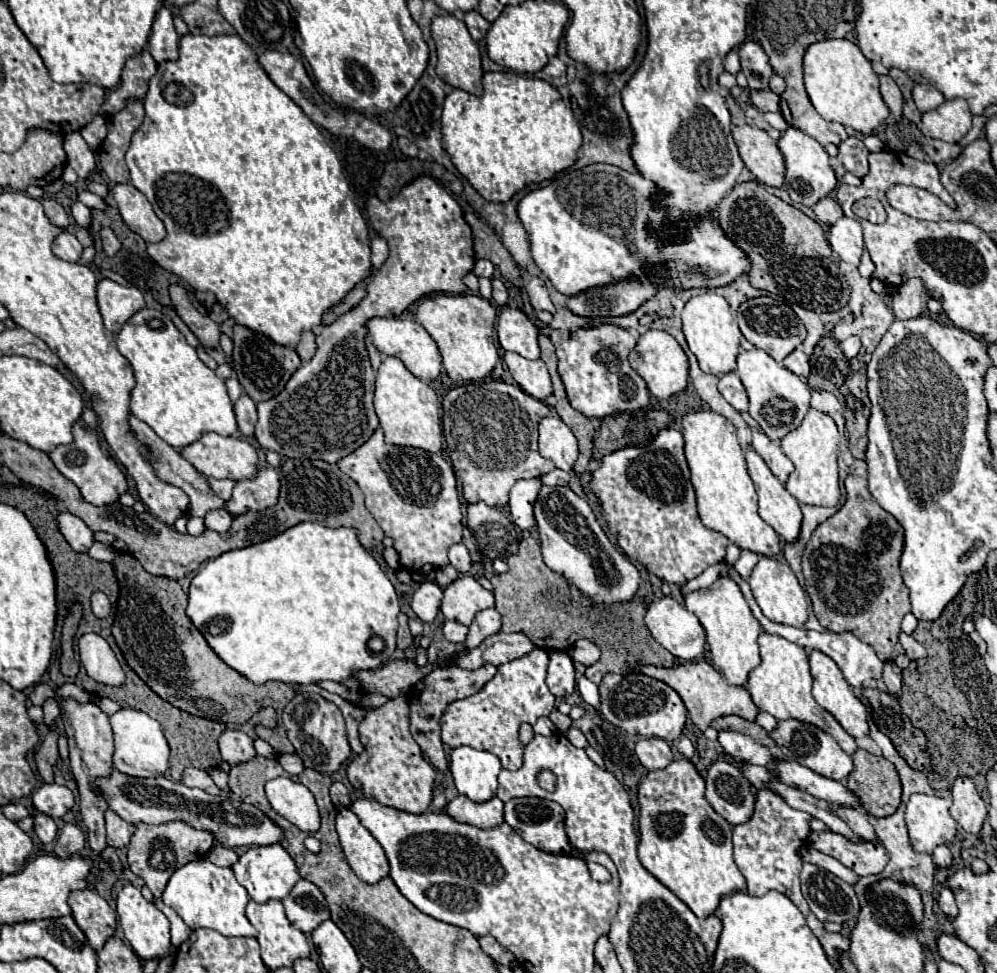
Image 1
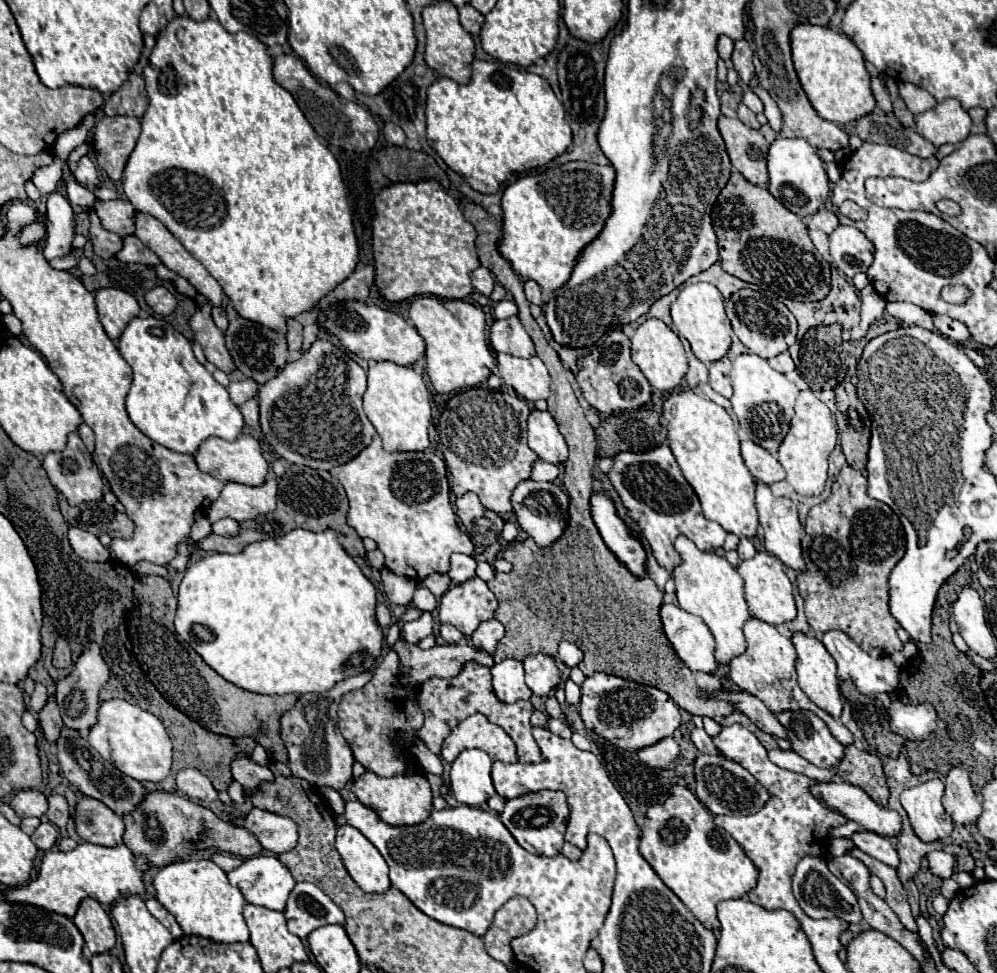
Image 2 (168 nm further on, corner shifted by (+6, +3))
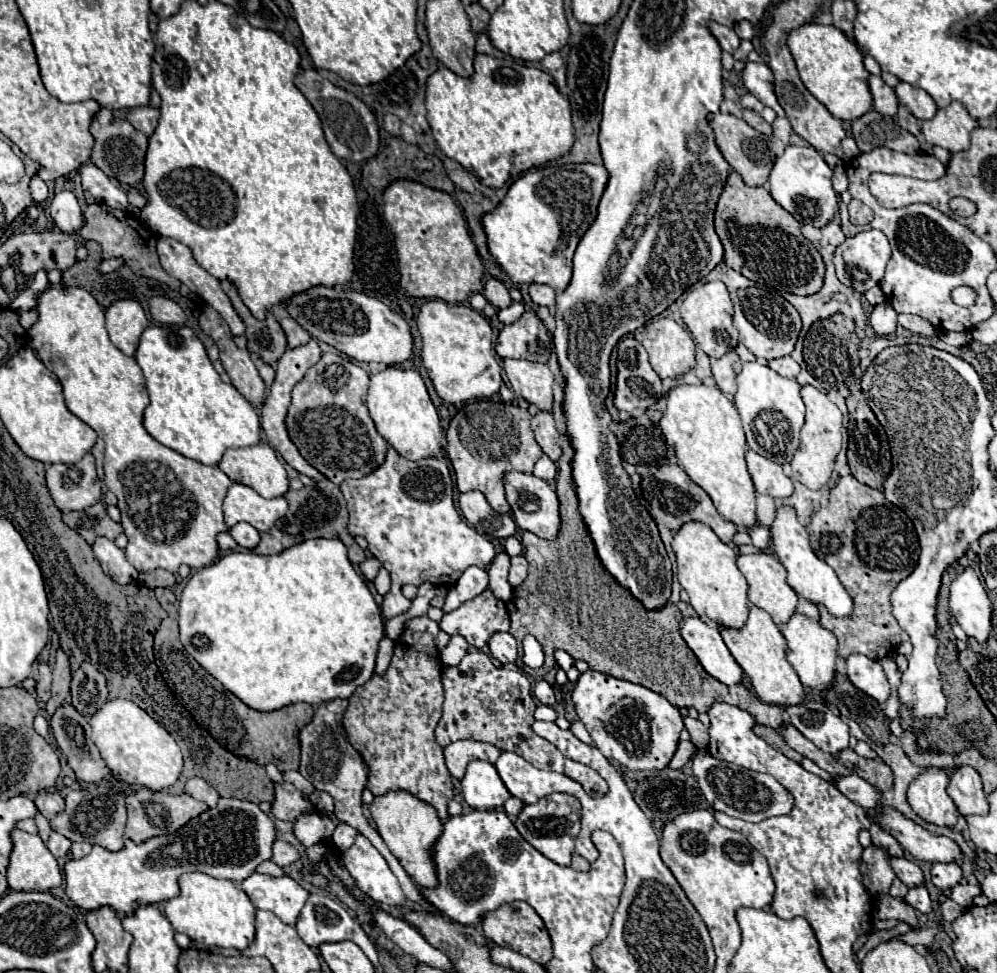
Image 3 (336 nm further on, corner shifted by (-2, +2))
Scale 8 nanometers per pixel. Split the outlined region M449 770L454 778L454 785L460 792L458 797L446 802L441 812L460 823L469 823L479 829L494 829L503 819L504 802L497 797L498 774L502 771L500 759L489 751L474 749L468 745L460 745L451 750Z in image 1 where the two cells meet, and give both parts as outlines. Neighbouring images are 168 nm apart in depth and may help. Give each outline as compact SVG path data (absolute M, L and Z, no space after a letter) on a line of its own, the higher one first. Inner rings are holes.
M460 745L451 750L449 770L460 794L476 803L484 803L497 796L500 759L489 751Z
M460 794L452 801L446 802L446 806L442 808L441 812L460 823L469 823L479 829L494 829L504 822L503 807L504 802L497 796L484 803L476 803L469 797Z

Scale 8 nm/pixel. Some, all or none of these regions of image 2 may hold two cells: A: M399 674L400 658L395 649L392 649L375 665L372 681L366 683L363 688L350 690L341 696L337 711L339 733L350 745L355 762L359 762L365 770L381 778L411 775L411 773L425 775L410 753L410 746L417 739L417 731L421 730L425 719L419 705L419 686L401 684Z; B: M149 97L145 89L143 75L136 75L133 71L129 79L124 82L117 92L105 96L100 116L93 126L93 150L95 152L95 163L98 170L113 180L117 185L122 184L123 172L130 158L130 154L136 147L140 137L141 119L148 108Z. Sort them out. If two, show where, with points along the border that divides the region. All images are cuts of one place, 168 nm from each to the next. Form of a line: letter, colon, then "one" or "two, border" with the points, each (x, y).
A: one
B: two, border (101, 114), (111, 116), (129, 115), (140, 119)

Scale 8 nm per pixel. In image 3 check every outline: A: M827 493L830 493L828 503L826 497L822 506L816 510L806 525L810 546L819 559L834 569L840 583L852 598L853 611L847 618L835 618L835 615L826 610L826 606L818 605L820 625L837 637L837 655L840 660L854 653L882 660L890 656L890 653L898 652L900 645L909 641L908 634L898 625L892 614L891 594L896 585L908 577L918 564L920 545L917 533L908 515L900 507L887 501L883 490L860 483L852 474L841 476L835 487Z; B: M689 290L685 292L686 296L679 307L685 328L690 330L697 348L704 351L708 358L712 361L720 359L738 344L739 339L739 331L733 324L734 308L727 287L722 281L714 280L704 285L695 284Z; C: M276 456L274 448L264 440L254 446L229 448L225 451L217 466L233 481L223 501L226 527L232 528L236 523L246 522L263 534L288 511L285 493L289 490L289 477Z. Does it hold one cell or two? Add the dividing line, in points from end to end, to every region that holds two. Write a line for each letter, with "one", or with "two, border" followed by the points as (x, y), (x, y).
A: one
B: one
C: two, border (233, 482), (246, 484), (265, 498), (284, 496)

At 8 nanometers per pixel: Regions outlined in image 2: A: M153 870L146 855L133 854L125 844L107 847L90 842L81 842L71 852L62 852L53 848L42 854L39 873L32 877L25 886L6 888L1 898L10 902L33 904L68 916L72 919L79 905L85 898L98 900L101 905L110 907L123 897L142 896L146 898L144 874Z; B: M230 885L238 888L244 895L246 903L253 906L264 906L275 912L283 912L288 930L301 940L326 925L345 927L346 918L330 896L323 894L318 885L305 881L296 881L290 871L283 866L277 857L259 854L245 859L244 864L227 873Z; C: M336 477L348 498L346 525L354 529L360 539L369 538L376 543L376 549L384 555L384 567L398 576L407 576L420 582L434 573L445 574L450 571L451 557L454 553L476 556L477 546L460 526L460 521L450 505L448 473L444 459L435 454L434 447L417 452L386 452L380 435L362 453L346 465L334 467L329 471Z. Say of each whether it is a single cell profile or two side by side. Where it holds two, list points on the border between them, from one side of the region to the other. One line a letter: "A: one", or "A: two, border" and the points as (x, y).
A: one
B: two, border (297, 881), (289, 893), (283, 913)
C: one

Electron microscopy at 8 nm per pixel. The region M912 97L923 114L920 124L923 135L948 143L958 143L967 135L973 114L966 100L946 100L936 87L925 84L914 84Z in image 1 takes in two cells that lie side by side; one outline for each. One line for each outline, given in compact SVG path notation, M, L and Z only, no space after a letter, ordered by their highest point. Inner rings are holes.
M914 84L912 97L916 107L918 107L918 110L920 110L922 114L926 113L926 111L936 109L946 101L944 95L942 95L936 87L925 84Z
M961 98L946 100L936 109L923 113L921 132L929 138L958 143L970 130L972 117L966 100Z

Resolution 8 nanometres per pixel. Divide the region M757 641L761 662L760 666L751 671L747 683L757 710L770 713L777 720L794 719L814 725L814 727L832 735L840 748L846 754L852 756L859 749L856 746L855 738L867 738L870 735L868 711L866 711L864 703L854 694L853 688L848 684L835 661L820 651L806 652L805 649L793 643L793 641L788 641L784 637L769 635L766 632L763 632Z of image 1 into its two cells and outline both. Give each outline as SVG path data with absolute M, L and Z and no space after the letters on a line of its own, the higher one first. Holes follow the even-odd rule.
M763 632L757 641L761 662L760 666L751 671L747 683L757 710L770 713L777 720L794 719L814 725L814 727L832 735L840 748L852 756L859 749L856 746L855 738L848 735L838 720L824 707L818 705L812 696L813 677L810 670L809 652L806 652L793 641L788 641L784 637L769 635L766 632Z
M812 650L809 652L809 662L813 677L812 696L814 696L816 703L829 711L848 735L853 738L867 738L870 735L868 711L866 711L864 703L854 694L853 688L848 684L835 661L820 651Z

